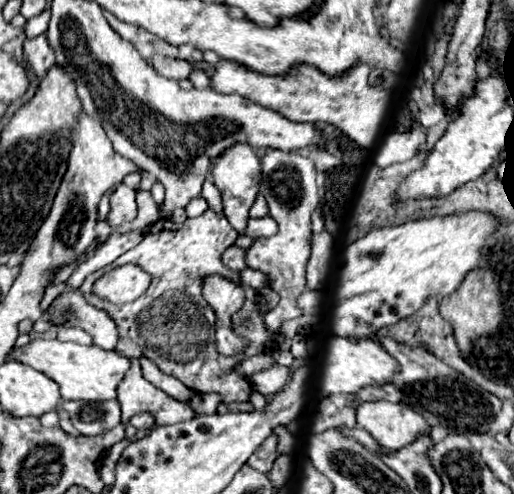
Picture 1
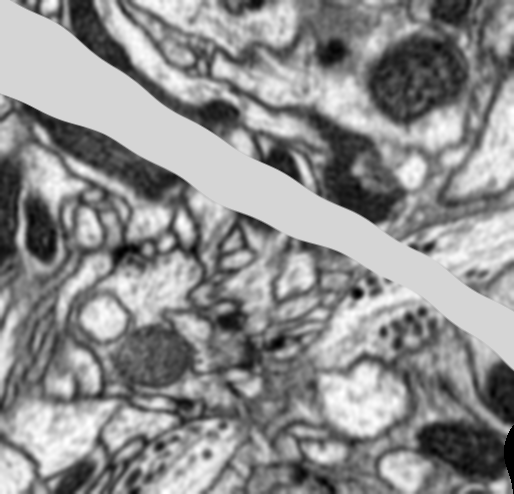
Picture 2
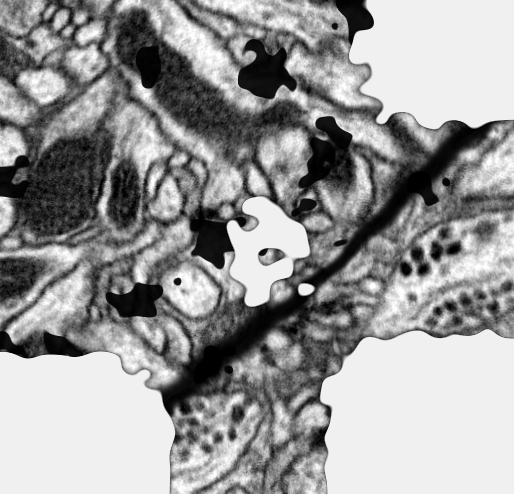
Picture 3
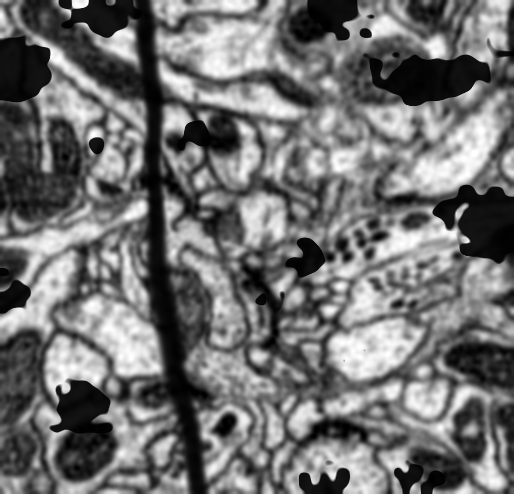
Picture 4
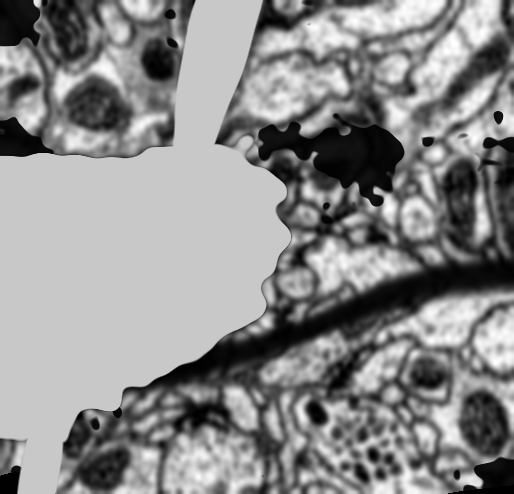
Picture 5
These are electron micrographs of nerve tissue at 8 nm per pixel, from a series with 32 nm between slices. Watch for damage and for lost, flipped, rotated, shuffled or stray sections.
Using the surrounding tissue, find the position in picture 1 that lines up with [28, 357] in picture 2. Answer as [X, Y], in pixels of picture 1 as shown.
[36, 314]

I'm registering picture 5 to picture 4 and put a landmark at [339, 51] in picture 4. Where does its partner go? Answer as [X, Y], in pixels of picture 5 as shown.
[138, 90]

